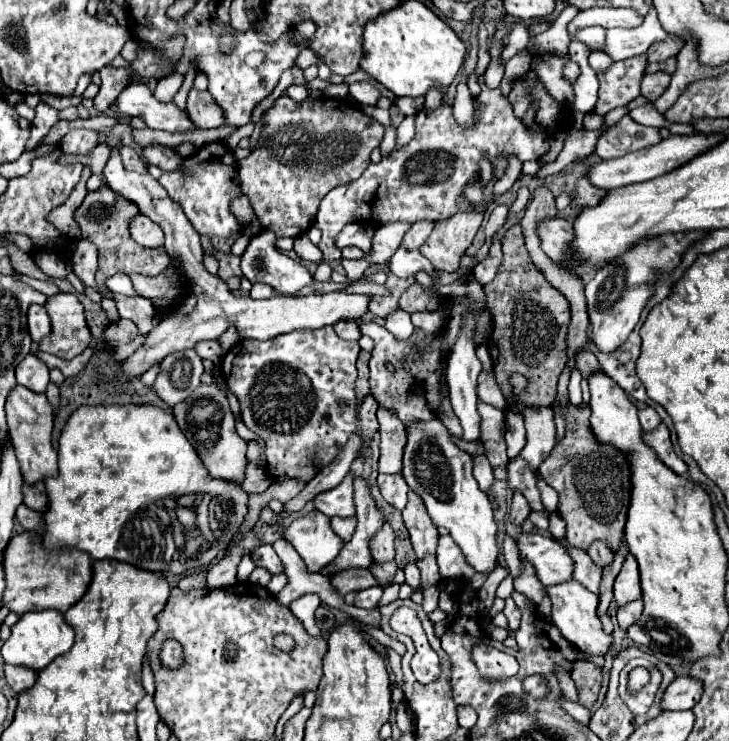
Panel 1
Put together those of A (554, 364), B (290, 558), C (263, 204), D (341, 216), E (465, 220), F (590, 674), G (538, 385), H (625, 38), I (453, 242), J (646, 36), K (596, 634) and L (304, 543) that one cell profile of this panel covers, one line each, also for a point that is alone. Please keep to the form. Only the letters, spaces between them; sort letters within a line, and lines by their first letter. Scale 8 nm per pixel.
A G
B
C
D
E I
F
H J
K
L

